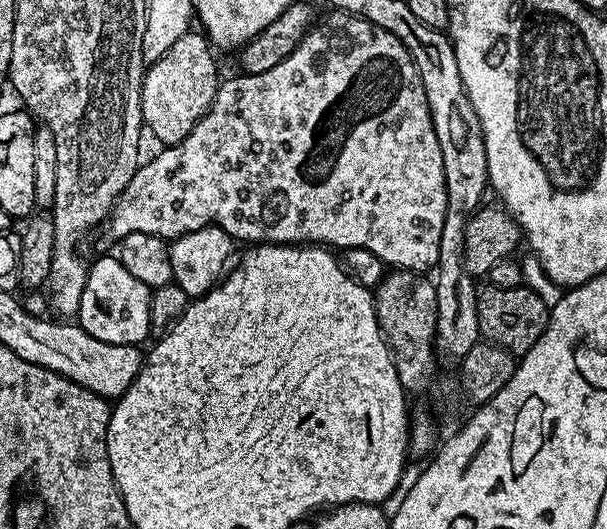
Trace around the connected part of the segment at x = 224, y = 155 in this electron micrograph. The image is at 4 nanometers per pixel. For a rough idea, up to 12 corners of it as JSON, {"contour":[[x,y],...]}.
{"contour":[[346,19],[223,80],[110,233],[430,271],[440,143],[400,39]]}

